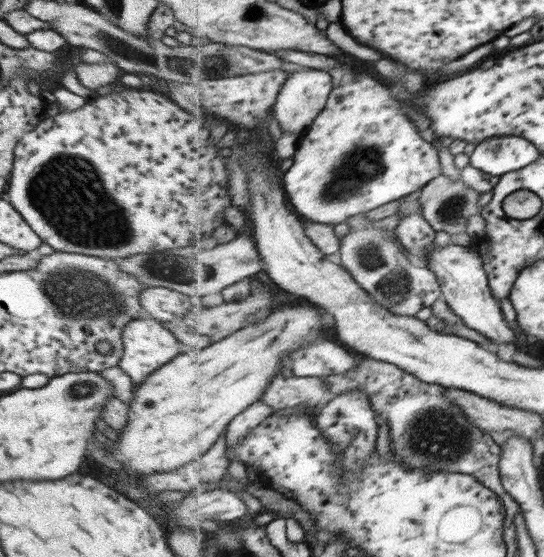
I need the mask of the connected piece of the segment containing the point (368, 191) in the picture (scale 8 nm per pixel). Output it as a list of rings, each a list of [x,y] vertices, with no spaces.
[[[359,74],[355,80],[343,82],[341,86],[337,86],[337,88],[333,90],[323,112],[313,121],[310,130],[301,137],[297,152],[293,156],[293,164],[282,178],[282,186],[286,190],[289,200],[299,216],[328,225],[348,224],[349,218],[363,214],[364,212],[369,212],[369,210],[375,210],[375,208],[385,206],[385,204],[389,204],[389,202],[395,202],[395,200],[399,200],[399,198],[405,198],[415,191],[421,191],[426,184],[431,183],[433,179],[441,176],[443,168],[441,168],[441,162],[439,162],[437,149],[438,147],[435,147],[435,145],[430,142],[428,135],[418,131],[415,123],[407,117],[403,106],[401,106],[401,102],[397,102],[397,100],[393,98],[393,94],[391,94],[391,90],[389,90],[387,86],[383,86],[379,80],[375,80],[375,78],[371,78],[371,76]]]

